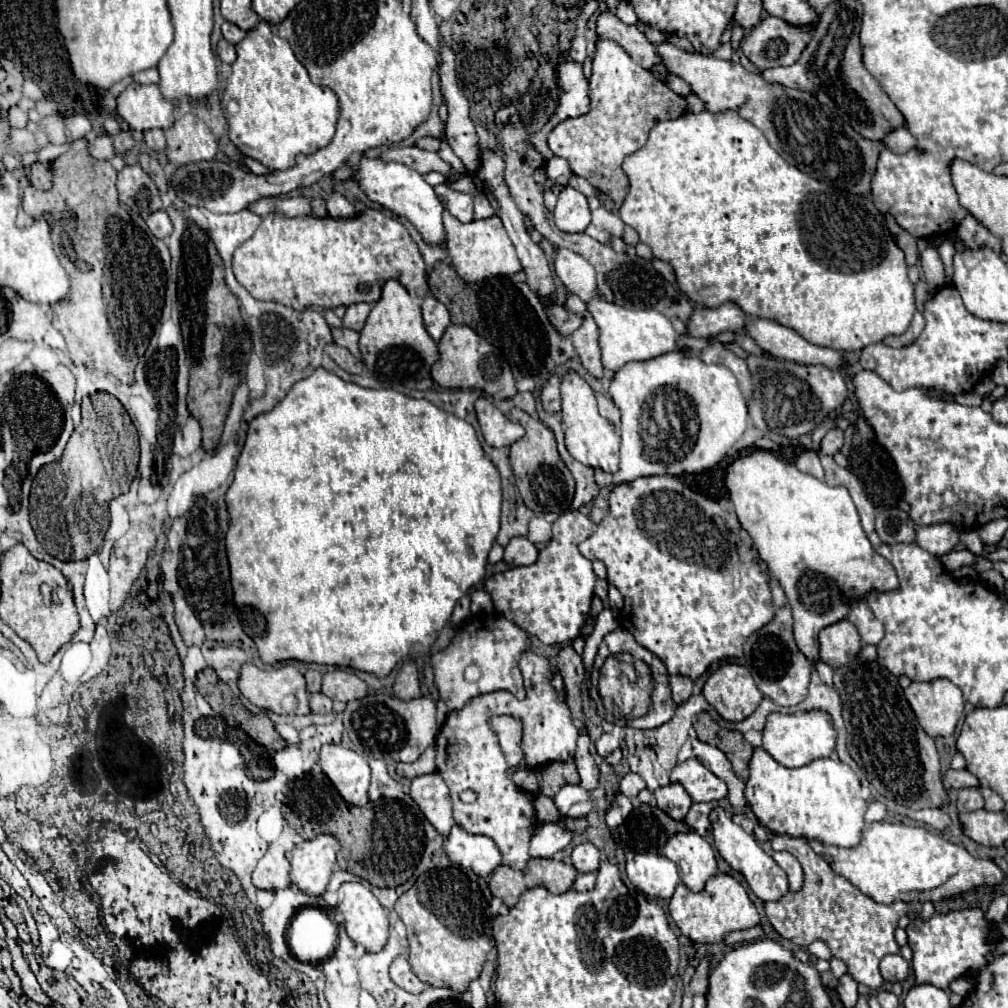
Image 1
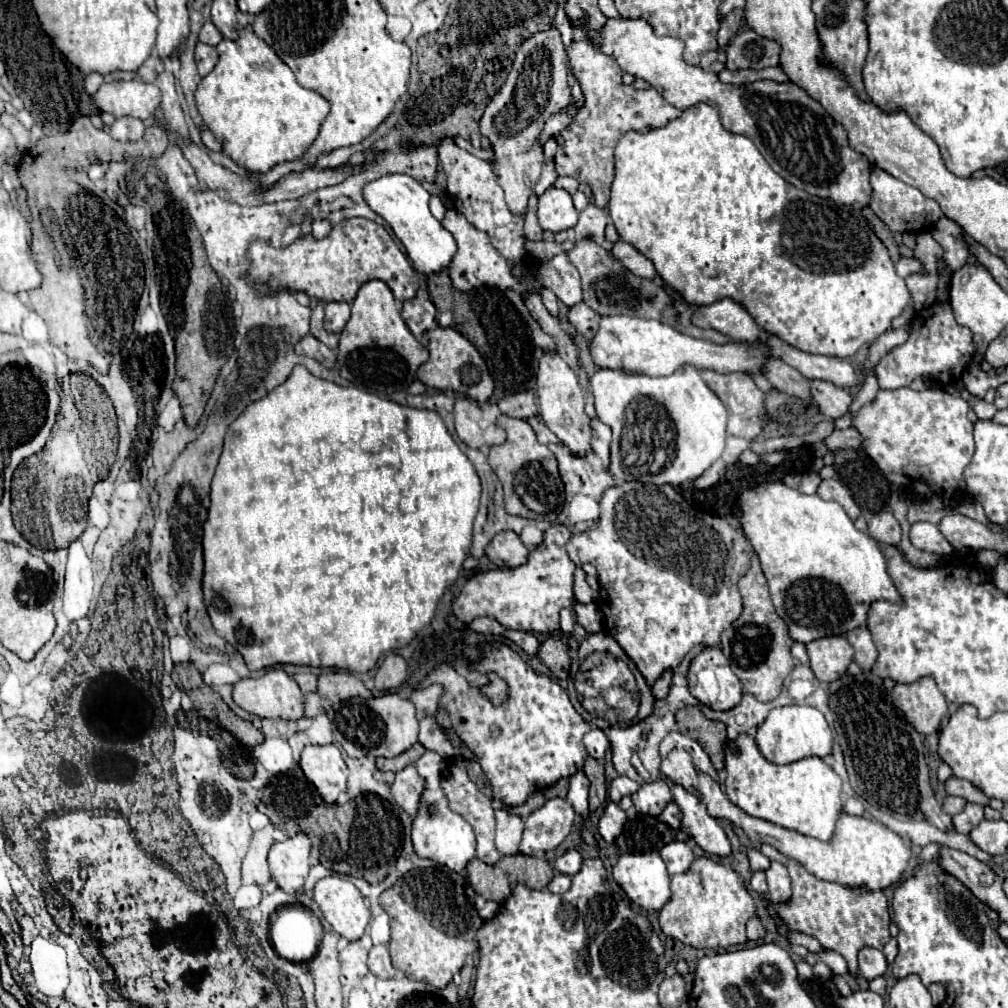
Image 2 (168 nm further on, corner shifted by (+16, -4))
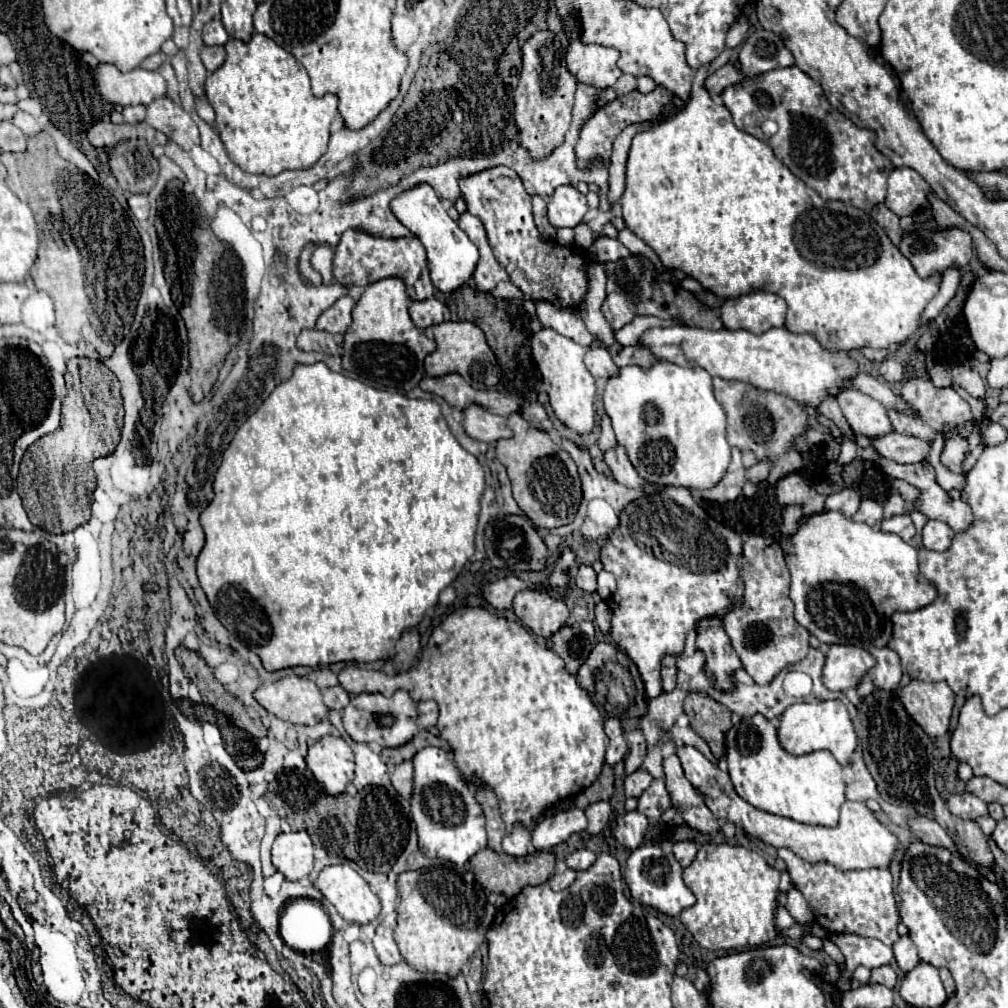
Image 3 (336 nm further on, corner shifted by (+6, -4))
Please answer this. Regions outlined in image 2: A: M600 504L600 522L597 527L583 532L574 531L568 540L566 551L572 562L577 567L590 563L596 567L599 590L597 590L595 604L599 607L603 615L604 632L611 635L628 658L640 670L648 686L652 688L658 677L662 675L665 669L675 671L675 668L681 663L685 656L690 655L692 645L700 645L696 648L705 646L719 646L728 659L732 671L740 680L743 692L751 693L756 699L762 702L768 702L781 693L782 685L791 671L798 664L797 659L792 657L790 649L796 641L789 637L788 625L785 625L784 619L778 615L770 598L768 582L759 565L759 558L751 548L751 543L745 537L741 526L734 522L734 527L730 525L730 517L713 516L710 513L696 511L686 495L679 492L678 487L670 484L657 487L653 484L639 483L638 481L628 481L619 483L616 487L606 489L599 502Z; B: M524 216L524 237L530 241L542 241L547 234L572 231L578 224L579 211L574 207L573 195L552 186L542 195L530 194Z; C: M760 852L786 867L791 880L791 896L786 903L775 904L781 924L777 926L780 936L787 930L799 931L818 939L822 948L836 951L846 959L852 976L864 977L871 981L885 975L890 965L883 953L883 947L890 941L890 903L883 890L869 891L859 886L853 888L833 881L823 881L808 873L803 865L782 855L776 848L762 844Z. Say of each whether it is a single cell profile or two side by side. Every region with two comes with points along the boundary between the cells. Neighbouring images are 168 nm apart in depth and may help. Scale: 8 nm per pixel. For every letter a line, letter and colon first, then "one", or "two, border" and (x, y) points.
A: two, border (752, 549), (748, 568), (737, 581), (741, 612), (719, 636), (719, 645)
B: two, border (537, 196), (537, 222), (547, 233)
C: two, border (882, 950), (873, 946), (864, 946), (856, 955), (857, 975)

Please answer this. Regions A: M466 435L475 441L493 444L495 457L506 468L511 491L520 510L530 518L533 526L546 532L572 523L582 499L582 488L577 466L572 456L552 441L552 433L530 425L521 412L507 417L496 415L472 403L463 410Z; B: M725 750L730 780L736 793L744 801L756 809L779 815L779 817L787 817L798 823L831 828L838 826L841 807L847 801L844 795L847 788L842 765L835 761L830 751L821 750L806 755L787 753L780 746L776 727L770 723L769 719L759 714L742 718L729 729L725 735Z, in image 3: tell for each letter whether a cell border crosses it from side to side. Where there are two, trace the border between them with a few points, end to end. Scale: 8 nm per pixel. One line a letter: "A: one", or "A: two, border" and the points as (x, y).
A: two, border (507, 418), (506, 424), (512, 433), (507, 438), (498, 439), (493, 444)
B: one

